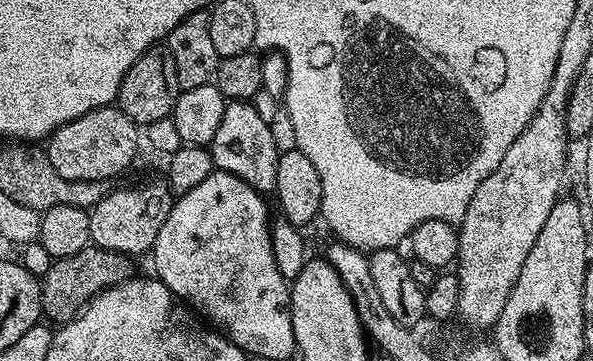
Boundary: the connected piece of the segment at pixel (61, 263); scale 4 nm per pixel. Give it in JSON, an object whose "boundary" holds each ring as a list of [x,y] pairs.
{"boundary":[[[94,244],[68,258],[54,259],[49,272],[41,278],[43,314],[51,317],[50,321],[55,324],[70,322],[99,291],[136,277],[135,262],[132,255],[118,254]]]}

